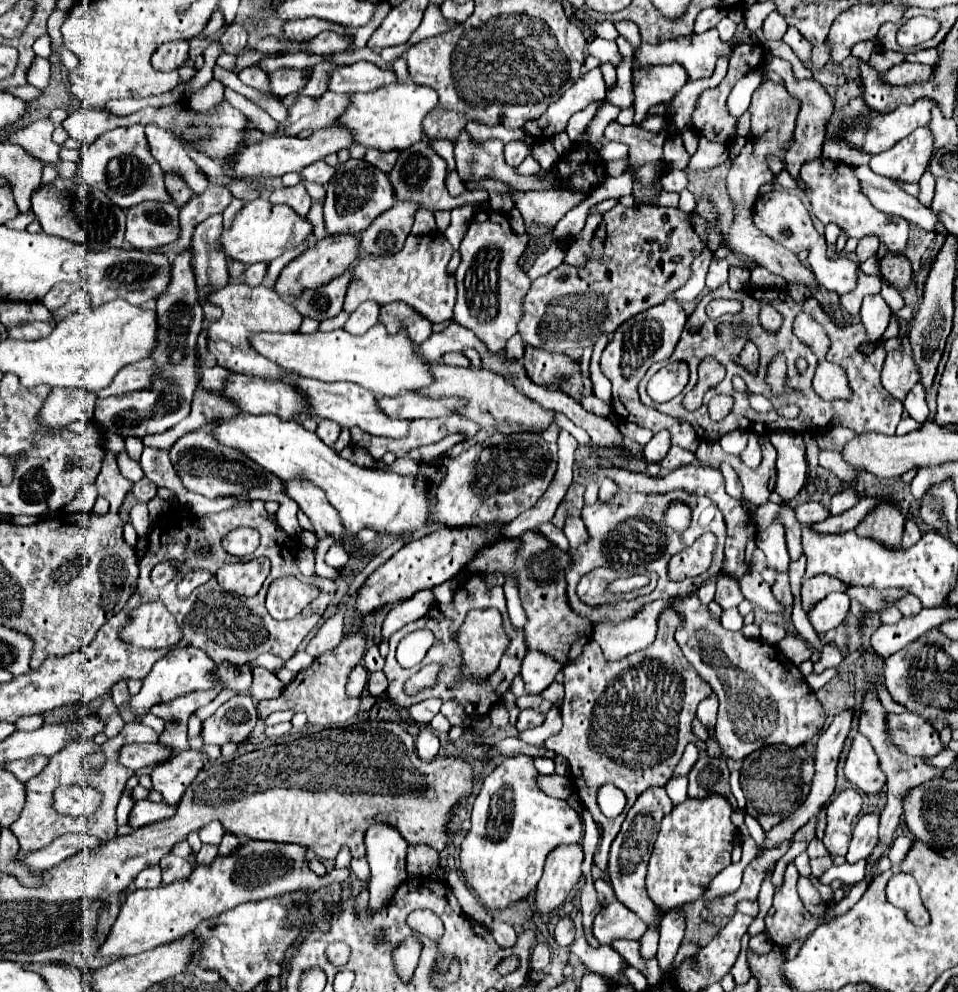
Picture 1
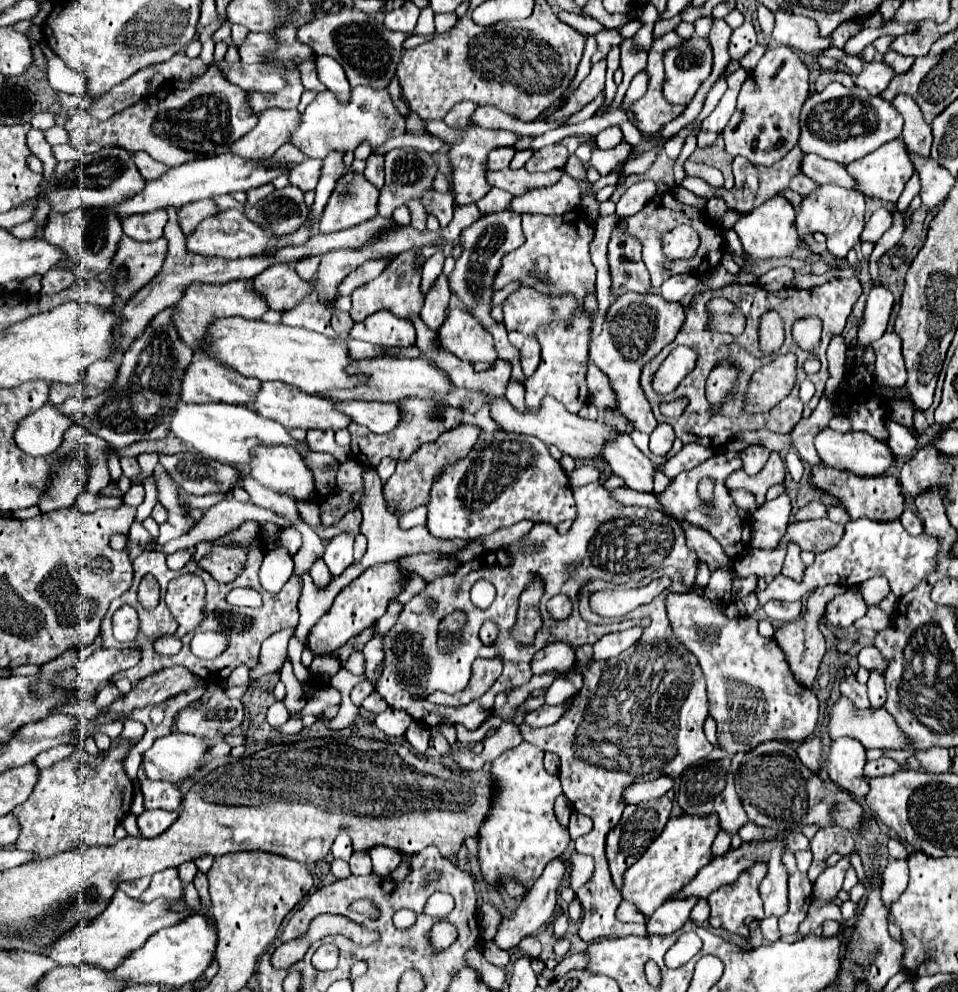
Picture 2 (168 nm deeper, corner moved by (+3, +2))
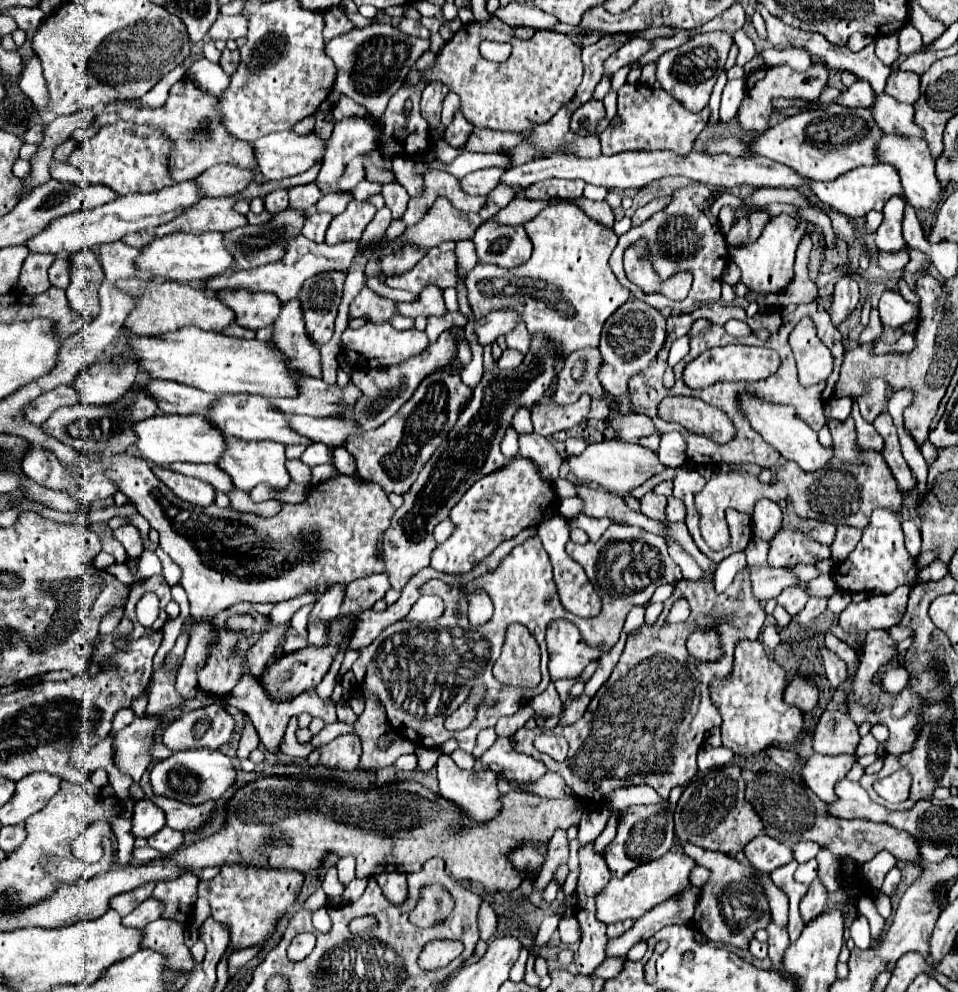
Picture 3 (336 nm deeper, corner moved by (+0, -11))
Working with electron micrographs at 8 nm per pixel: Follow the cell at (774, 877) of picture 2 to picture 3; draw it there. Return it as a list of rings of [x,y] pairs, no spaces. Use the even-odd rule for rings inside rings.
[[[770,922],[766,932],[768,932],[768,946],[770,946],[768,956],[772,958],[772,968],[782,970],[782,966],[780,966],[782,950],[786,950],[790,946],[790,942],[788,942],[788,928],[786,926],[778,926],[776,922]]]

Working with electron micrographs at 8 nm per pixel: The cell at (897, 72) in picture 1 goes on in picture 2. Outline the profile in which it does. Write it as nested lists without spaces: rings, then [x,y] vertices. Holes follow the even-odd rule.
[[[875,59],[875,61],[865,63],[863,71],[855,77],[855,85],[867,89],[871,95],[879,95],[893,77],[895,77],[893,69],[889,65],[885,65],[883,61]]]

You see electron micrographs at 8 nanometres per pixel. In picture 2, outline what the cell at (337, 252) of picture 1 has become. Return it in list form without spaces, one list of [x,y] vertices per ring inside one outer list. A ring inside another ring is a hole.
[[[275,265],[265,269],[253,279],[251,285],[257,289],[257,293],[263,293],[267,307],[273,311],[287,311],[299,305],[307,293],[313,291],[311,283],[299,279],[291,265]]]

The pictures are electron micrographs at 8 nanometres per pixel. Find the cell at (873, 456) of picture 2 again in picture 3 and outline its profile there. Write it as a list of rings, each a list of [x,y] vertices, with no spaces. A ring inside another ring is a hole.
[[[742,396],[740,398],[740,406],[742,406],[742,412],[746,414],[746,418],[750,420],[750,424],[754,426],[754,430],[758,430],[762,434],[762,438],[768,444],[772,444],[780,452],[780,456],[784,460],[796,462],[806,472],[822,470],[832,460],[834,450],[832,448],[824,448],[818,442],[818,434],[794,414],[792,406],[780,406],[780,404],[762,402],[760,398],[754,398],[754,396]]]

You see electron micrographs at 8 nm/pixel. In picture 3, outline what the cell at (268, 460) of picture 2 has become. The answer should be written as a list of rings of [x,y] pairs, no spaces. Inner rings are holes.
[[[228,438],[226,454],[222,456],[222,462],[218,466],[232,476],[232,482],[238,490],[250,492],[258,484],[270,484],[276,490],[284,490],[286,484],[292,482],[284,464],[286,464],[286,456],[284,456],[284,446],[280,442],[270,442],[270,440],[246,442],[238,438]]]

